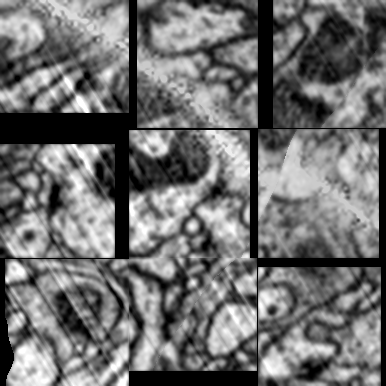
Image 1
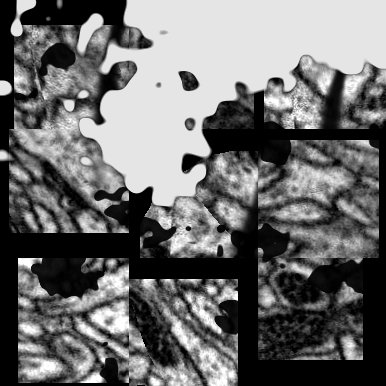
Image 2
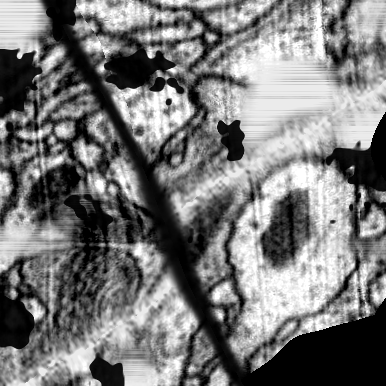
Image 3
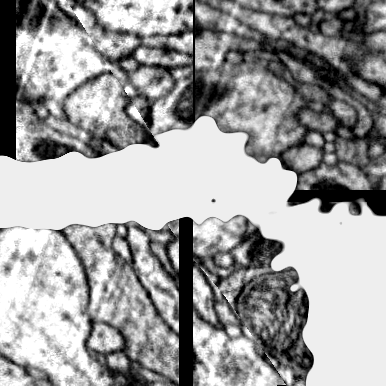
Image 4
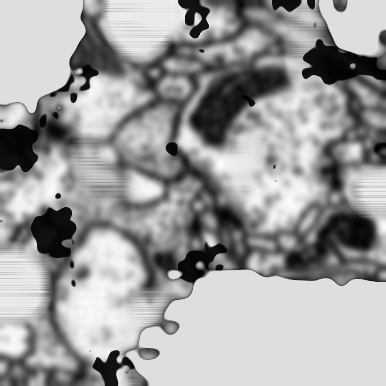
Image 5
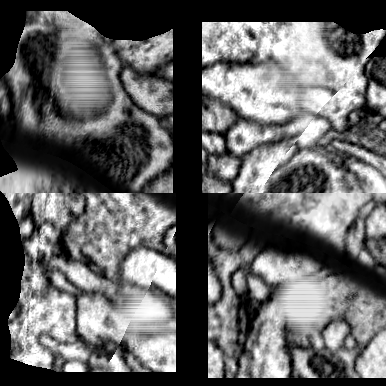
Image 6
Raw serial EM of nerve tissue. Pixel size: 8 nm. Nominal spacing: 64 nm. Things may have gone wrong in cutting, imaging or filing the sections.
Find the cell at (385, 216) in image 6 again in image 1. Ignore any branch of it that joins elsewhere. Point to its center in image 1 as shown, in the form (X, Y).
(30, 181)

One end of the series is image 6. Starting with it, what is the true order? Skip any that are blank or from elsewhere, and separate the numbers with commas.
6, 1, 5, 4, 3, 2

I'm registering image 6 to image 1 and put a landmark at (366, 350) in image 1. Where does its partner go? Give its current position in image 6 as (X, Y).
(46, 326)

